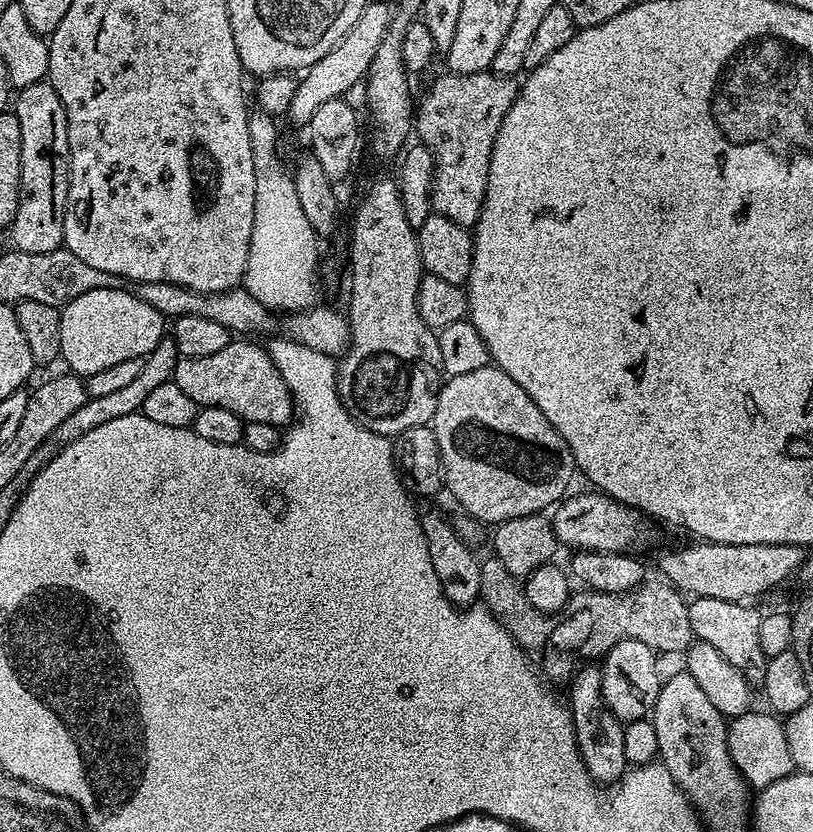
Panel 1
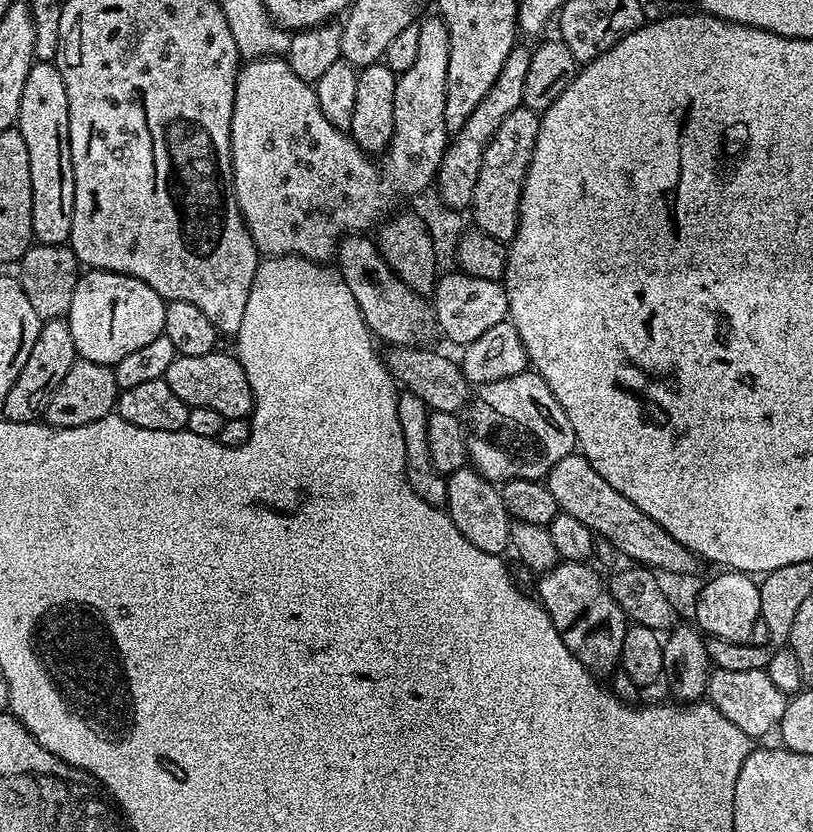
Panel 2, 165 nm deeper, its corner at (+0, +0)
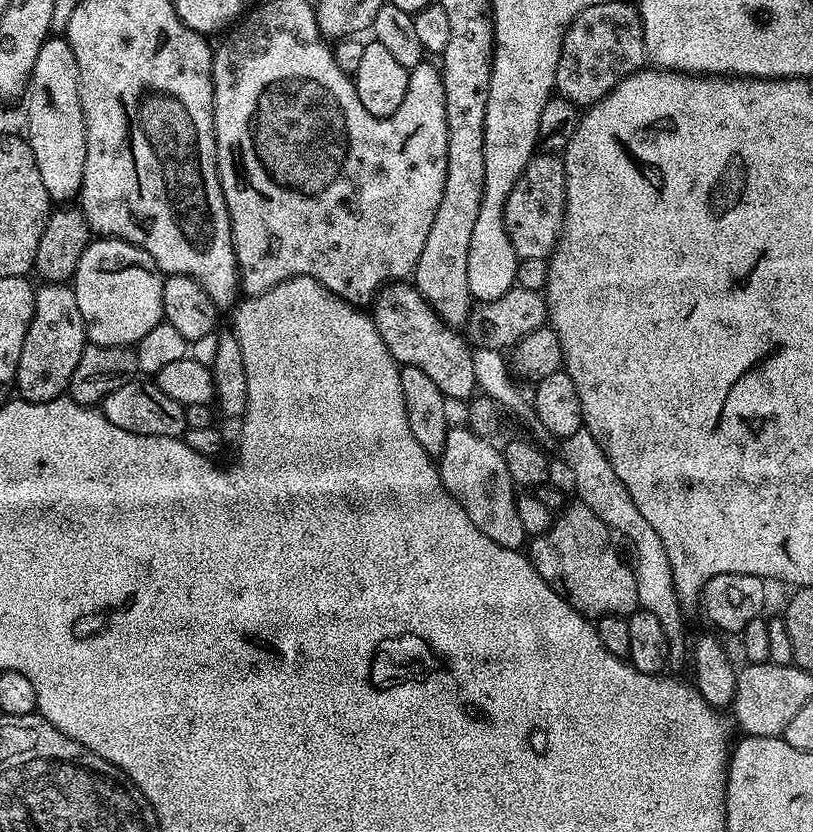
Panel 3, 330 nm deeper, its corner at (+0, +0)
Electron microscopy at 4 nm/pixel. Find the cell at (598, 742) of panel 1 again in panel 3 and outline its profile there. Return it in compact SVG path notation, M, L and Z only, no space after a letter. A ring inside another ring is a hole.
M572 502L553 519L552 528L540 536L531 537L526 548L526 555L532 561L534 570L542 574L542 578L559 596L585 618L599 618L601 616L629 617L640 608L638 602L638 586L636 573L620 561L616 548L612 545L613 533L604 525L602 518L590 510L590 506L579 502Z

